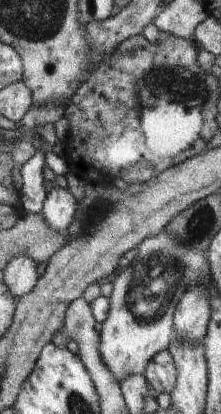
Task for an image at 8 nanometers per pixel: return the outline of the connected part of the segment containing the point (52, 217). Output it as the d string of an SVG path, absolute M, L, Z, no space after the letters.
M58 186L47 193L43 203L42 217L50 229L64 231L68 229L68 225L74 219L76 207L78 207L78 201L74 195L68 188L64 189Z

